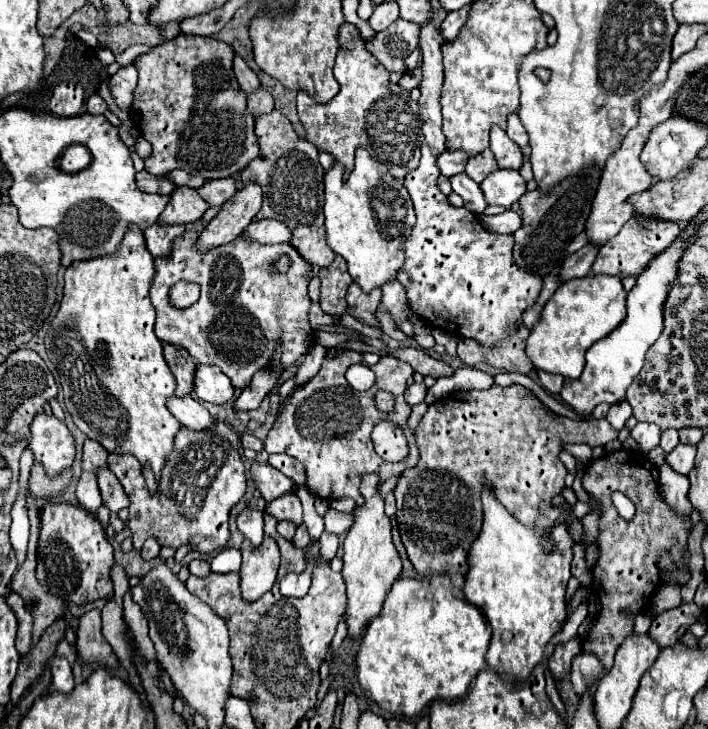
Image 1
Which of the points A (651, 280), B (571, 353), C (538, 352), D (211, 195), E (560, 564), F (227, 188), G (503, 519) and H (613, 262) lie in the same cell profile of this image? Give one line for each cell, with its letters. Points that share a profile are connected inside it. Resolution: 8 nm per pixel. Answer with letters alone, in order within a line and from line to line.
A
B C
D F
E G
H

